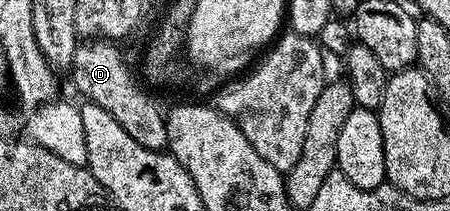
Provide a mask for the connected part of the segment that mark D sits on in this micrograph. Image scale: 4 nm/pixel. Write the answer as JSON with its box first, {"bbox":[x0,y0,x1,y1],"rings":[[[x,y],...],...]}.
{"bbox":[69,39,167,151],"rings":[[[106,39],[80,42],[79,46],[75,48],[75,56],[69,68],[71,79],[75,82],[76,89],[84,95],[82,98],[101,105],[101,109],[105,109],[109,113],[109,117],[113,117],[113,121],[117,121],[117,125],[121,125],[121,129],[125,129],[125,133],[129,133],[129,137],[133,137],[133,141],[137,141],[137,145],[145,145],[145,149],[162,151],[167,147],[167,120],[164,112],[162,110],[159,112],[158,105],[139,88],[140,80],[137,75],[137,80],[135,80],[130,65],[123,60],[122,53],[115,47],[118,46]]]}

